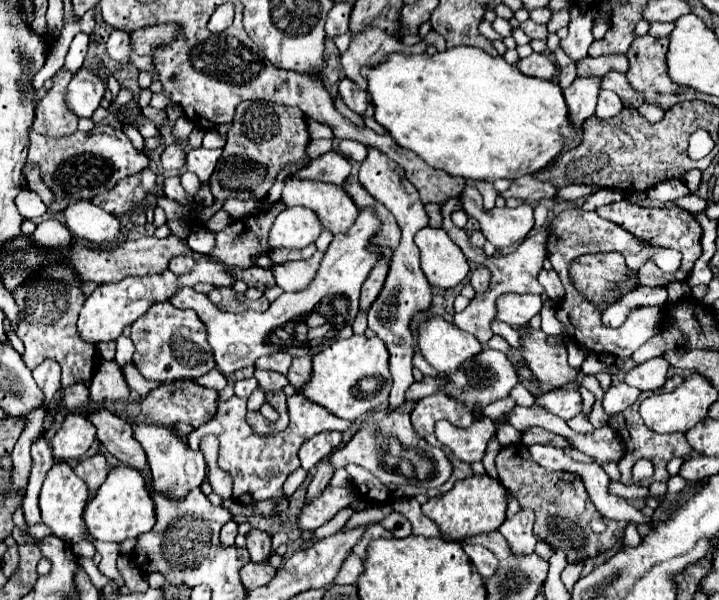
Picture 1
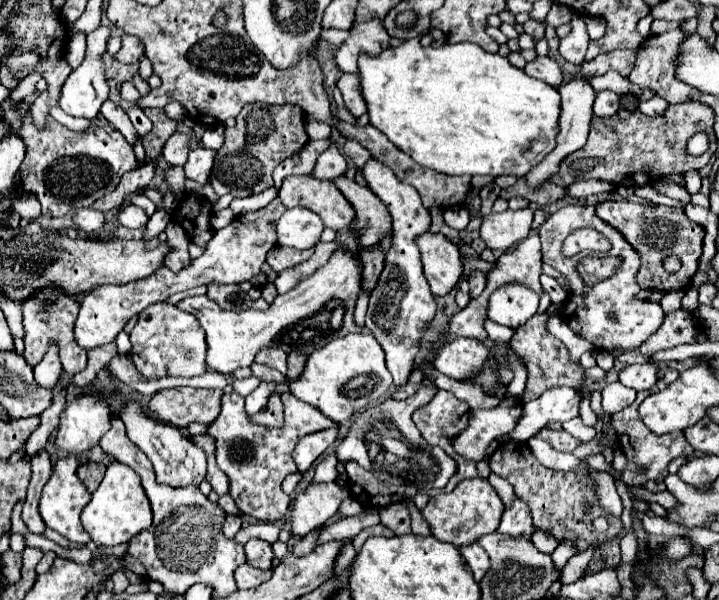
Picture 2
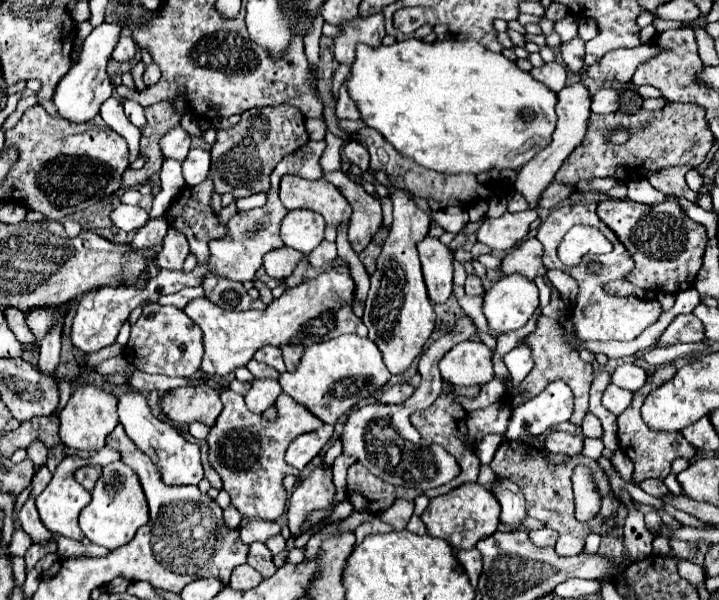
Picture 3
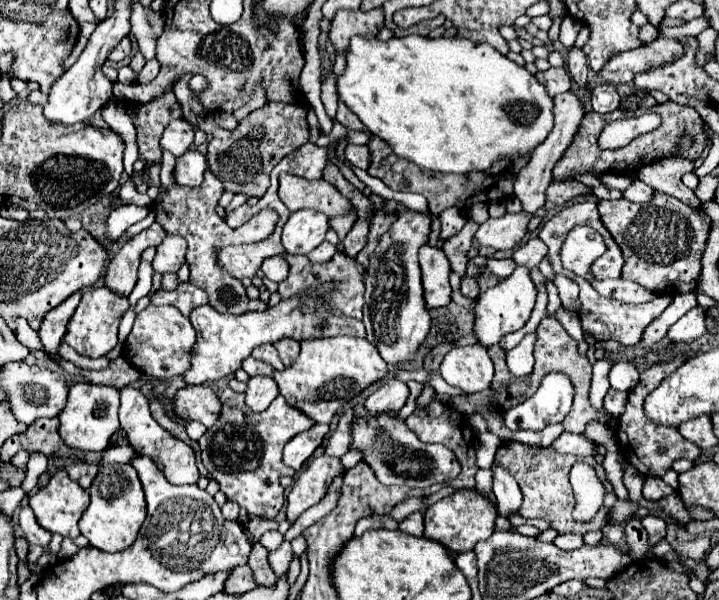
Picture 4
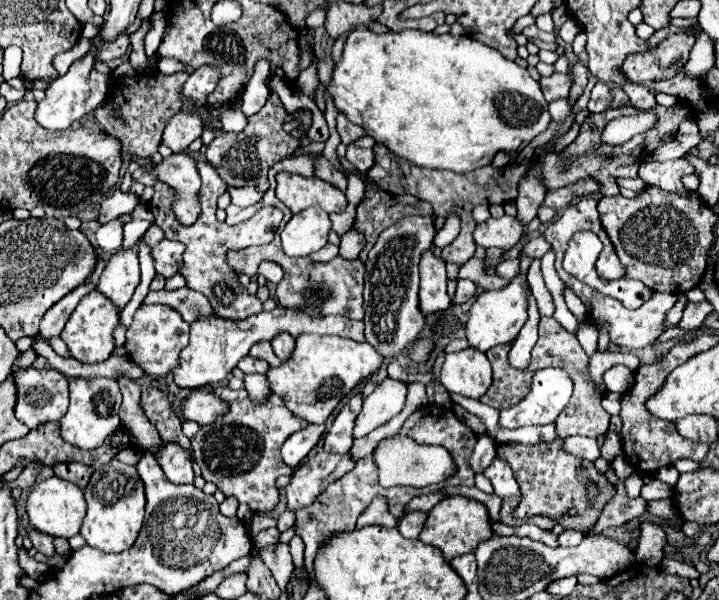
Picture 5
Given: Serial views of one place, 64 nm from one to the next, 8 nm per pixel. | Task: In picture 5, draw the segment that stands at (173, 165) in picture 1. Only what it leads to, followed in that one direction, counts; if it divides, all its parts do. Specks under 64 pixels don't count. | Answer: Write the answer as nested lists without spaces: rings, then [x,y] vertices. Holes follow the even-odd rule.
[[[180,110],[166,124],[162,144],[166,144],[172,152],[184,152],[202,134],[202,130],[204,126],[196,114],[186,114]]]

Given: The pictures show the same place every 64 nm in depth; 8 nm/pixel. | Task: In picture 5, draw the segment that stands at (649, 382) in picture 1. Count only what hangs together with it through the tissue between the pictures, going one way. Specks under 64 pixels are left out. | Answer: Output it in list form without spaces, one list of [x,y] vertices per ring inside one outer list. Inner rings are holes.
[[[614,366],[604,374],[604,382],[610,392],[624,394],[634,384],[634,372],[626,366]]]

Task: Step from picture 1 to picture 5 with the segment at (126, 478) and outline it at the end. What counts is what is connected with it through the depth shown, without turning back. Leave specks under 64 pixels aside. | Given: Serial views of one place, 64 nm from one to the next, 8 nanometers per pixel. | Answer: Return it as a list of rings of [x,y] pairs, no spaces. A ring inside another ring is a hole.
[[[110,460],[108,464],[100,466],[92,474],[92,478],[84,490],[84,496],[88,502],[88,512],[82,522],[80,534],[86,538],[86,542],[92,548],[98,548],[102,552],[128,550],[134,544],[134,540],[142,528],[144,504],[146,504],[144,486],[142,486],[142,480],[138,476],[136,468],[122,464],[118,460]]]

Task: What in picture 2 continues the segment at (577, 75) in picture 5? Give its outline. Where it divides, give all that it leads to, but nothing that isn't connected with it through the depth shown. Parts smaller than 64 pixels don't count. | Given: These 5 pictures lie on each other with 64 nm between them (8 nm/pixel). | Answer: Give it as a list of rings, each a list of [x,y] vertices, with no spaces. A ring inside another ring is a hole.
[[[574,14],[572,16],[572,32],[560,40],[560,54],[566,62],[570,64],[582,64],[584,56],[586,56],[586,48],[588,48],[590,36],[586,30],[586,22],[584,16]]]

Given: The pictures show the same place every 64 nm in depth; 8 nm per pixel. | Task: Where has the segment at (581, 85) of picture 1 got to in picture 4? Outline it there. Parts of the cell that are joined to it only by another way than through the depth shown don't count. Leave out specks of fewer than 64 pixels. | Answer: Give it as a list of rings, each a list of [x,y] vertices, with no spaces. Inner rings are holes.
[[[564,92],[560,96],[554,96],[554,128],[550,132],[550,136],[544,140],[544,144],[540,144],[532,158],[528,160],[528,164],[518,172],[516,182],[514,182],[514,194],[520,198],[522,206],[526,212],[536,212],[538,208],[544,206],[544,192],[548,188],[548,184],[552,182],[552,170],[558,164],[560,156],[564,156],[564,152],[568,150],[568,144],[572,144],[572,140],[576,138],[576,132],[582,124],[586,110],[584,110],[584,102],[572,92]]]

